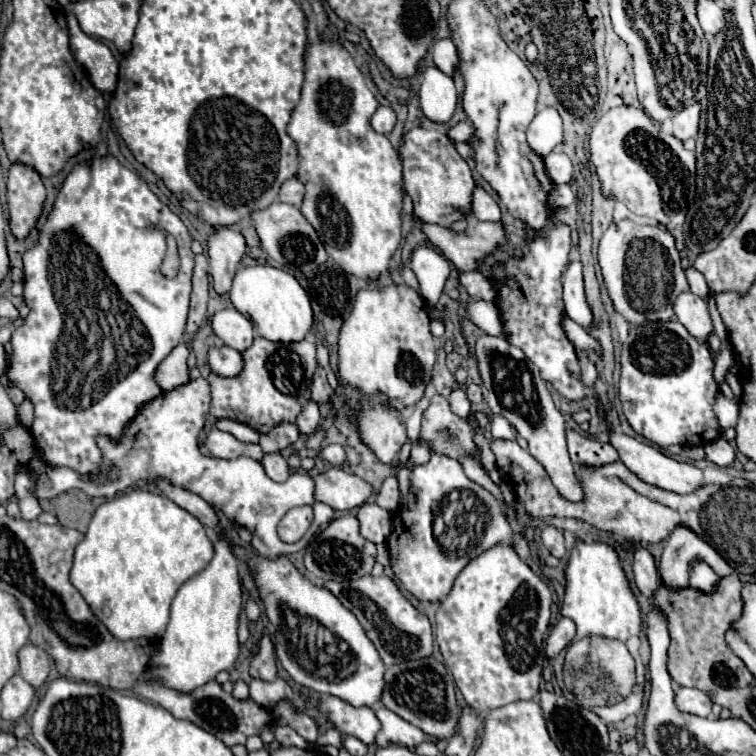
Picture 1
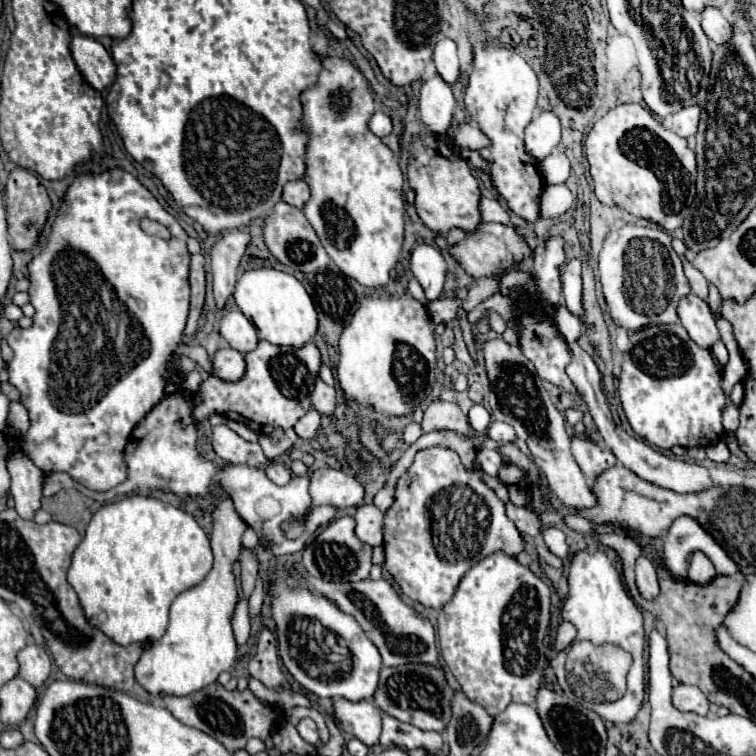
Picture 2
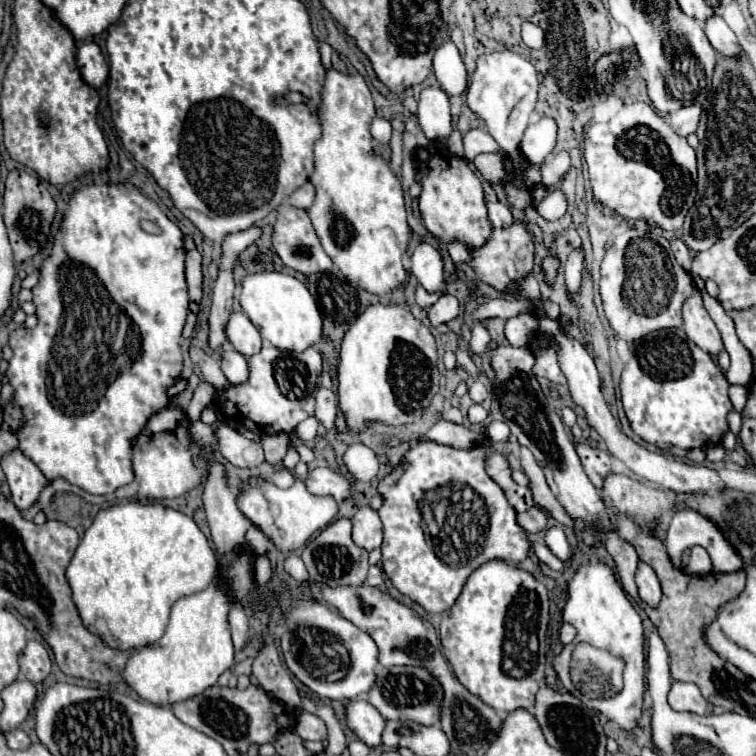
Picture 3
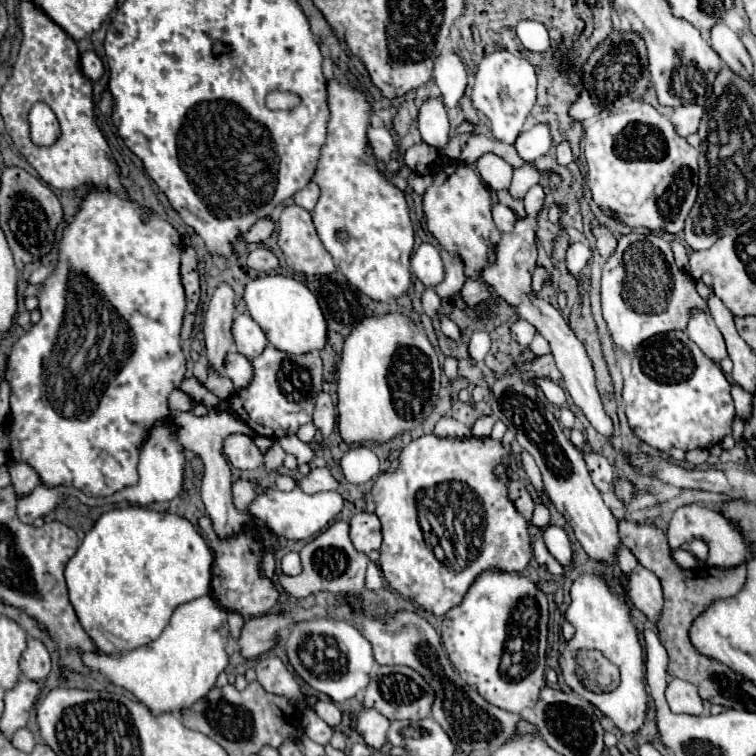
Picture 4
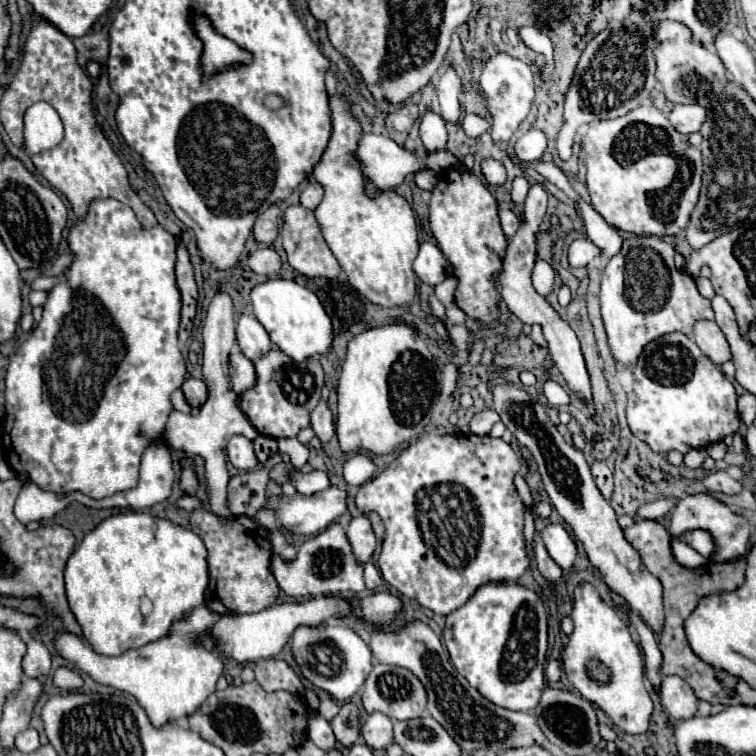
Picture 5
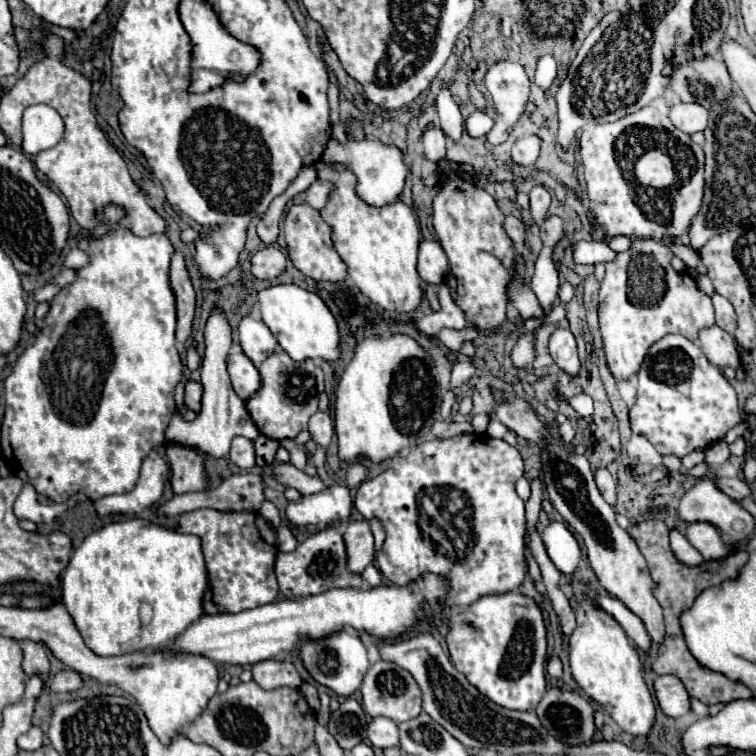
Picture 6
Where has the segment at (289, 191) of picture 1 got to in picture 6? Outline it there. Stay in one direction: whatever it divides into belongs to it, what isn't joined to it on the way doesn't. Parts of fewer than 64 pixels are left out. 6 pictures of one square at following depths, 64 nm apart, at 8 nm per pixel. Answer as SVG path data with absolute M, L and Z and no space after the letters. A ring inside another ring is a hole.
M316 180L308 190L306 190L306 204L320 210L326 204L326 198L330 194L330 184Z

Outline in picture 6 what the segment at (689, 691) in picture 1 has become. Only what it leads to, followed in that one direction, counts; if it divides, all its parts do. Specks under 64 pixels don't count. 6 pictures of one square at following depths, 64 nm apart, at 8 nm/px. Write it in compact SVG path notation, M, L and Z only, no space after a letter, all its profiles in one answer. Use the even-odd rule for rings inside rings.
M660 676L654 682L656 698L664 714L672 718L680 718L690 714L690 694L686 692L684 684L676 676Z

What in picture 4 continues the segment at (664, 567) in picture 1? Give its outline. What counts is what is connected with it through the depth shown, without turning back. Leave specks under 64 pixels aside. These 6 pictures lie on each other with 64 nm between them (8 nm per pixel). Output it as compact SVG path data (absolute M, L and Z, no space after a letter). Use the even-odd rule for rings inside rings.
M690 504L690 506L678 508L670 520L666 536L668 536L668 544L670 544L672 552L690 540L696 540L696 538L704 540L710 550L710 566L716 566L716 568L734 568L734 566L740 566L746 562L746 542L740 536L738 528L732 522L728 522L726 518L722 518L720 512L716 512L708 506Z

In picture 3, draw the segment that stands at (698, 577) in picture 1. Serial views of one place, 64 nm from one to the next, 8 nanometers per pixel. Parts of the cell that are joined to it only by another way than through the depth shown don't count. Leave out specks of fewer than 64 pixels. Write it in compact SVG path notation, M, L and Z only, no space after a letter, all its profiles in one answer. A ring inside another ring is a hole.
M694 546L690 550L690 558L688 558L684 572L690 574L690 576L704 576L704 574L712 572L710 556L706 554L706 550L702 550L702 546Z

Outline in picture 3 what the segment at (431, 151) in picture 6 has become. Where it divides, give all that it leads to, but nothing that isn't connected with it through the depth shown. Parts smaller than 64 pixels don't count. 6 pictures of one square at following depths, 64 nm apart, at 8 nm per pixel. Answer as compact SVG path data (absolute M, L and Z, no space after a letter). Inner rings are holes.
M426 86L418 100L418 122L432 142L446 142L450 124L450 98L440 86Z

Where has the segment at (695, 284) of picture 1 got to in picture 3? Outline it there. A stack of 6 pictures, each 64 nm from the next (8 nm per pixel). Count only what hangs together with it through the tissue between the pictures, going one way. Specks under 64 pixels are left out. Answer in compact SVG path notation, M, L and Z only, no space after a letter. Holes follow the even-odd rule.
M692 276L694 285L702 298L704 298L704 306L708 310L708 314L712 316L712 320L716 322L720 334L722 334L722 342L724 342L724 348L728 350L730 357L730 367L726 374L726 379L729 384L742 384L748 389L748 384L750 384L750 378L753 378L753 360L750 353L744 346L742 342L738 340L736 336L736 330L734 330L734 322L732 318L726 314L726 310L720 306L718 300L714 300L710 294L708 294L705 288L705 282L699 276Z

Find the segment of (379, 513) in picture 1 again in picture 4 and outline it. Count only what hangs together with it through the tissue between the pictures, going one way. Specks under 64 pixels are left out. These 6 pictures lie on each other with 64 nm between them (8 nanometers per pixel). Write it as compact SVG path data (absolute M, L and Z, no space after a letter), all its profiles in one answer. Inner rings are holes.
M370 512L354 514L350 520L350 538L352 538L354 548L364 552L364 554L378 550L382 544L378 516L370 514Z

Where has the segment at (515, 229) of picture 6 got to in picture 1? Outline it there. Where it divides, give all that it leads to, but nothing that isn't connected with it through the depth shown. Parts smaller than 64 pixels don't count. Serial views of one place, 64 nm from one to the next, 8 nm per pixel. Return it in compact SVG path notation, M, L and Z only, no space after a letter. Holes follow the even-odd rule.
M476 186L472 192L472 214L478 220L488 220L488 222L500 220L500 208L498 208L496 200L480 186Z

